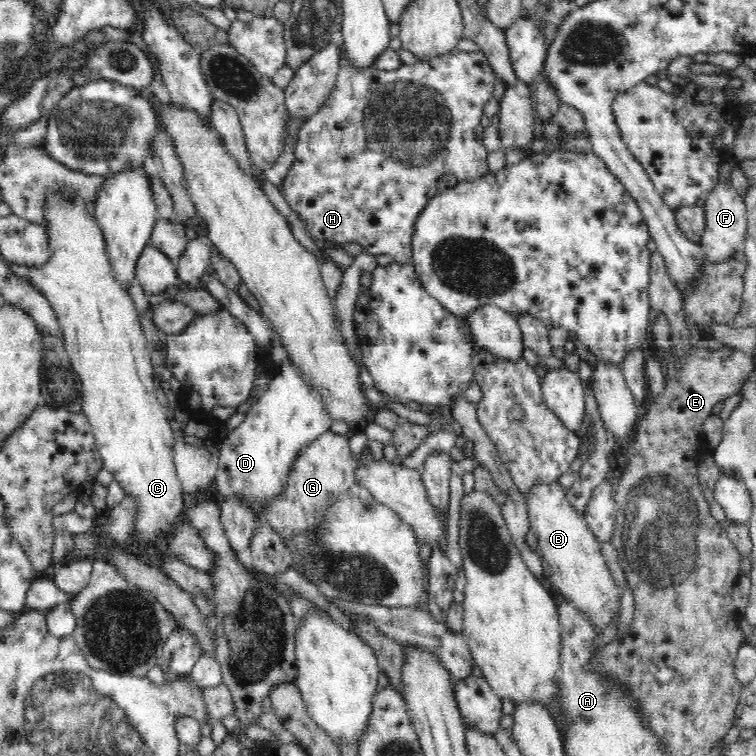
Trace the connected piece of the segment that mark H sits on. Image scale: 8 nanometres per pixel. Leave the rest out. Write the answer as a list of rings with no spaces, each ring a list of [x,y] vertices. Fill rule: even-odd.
[[[336,34],[334,41],[340,45],[339,72],[336,76],[335,89],[329,94],[325,103],[304,122],[295,141],[295,162],[289,169],[284,182],[281,182],[281,194],[304,222],[306,230],[312,238],[336,243],[356,242],[362,250],[374,256],[390,254],[395,262],[407,265],[413,262],[412,237],[416,219],[420,216],[428,201],[436,196],[436,183],[443,175],[454,174],[460,182],[476,181],[483,178],[488,171],[488,150],[483,145],[483,140],[476,137],[476,128],[484,116],[484,106],[492,98],[496,77],[492,67],[488,64],[486,56],[480,51],[462,52],[456,47],[449,53],[432,57],[427,61],[418,60],[415,64],[405,65],[398,70],[379,70],[378,68],[357,70],[345,56],[341,35]]]

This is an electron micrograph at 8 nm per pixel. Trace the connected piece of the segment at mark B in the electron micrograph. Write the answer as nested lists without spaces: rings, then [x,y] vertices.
[[[557,482],[536,483],[526,493],[529,526],[538,538],[537,552],[544,568],[550,571],[550,582],[560,595],[568,598],[592,623],[605,630],[620,610],[620,593],[600,553],[600,541],[566,497],[566,489]]]

